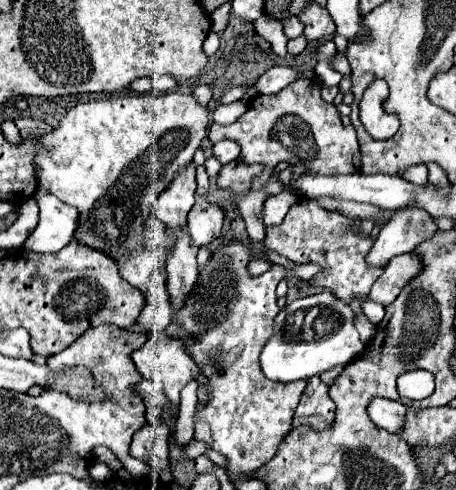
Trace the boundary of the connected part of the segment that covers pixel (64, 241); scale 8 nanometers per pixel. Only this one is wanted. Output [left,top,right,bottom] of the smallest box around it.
[24,195,78,253]

